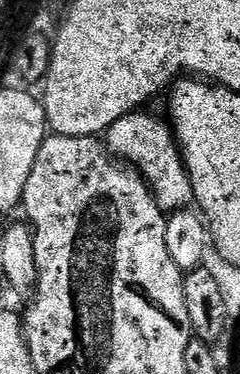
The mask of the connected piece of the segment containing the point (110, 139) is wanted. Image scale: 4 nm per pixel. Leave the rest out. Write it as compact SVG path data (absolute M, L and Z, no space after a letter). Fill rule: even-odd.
M135 111L116 119L104 134L104 144L113 156L131 164L141 173L156 203L163 211L187 208L194 201L190 176L182 162L182 150L178 148L171 130L166 129L146 111Z

